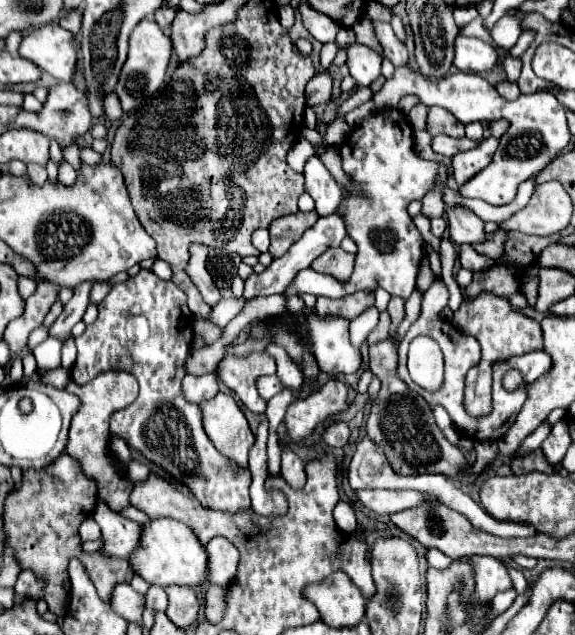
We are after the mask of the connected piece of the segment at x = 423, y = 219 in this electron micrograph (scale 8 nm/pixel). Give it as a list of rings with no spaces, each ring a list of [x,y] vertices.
[[[417,214],[417,216],[413,216],[413,222],[415,222],[415,226],[417,226],[417,230],[423,234],[423,238],[425,238],[425,242],[429,242],[435,250],[439,250],[439,238],[435,238],[433,234],[431,234],[431,230],[429,230],[429,218],[425,216],[425,214]]]

